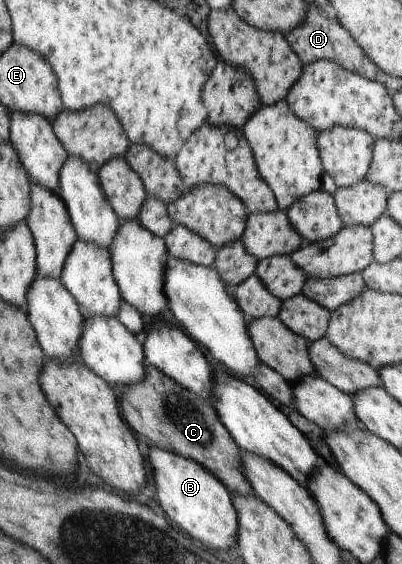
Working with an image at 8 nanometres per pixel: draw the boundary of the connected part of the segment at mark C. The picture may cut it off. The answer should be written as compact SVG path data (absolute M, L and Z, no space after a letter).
M146 366L144 381L125 387L122 412L129 427L147 437L150 446L166 449L184 459L196 461L218 478L231 497L256 497L252 485L242 473L241 450L220 422L211 403L200 395L176 385L162 371L154 369L154 366Z

